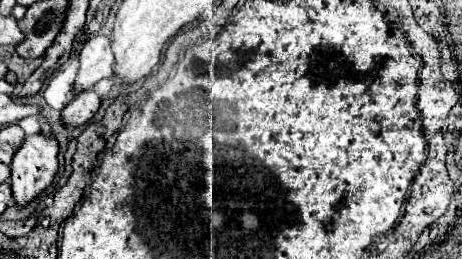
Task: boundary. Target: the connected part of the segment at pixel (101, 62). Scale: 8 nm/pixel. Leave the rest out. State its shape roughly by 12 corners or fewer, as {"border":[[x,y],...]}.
{"border":[[95,35],[79,53],[75,91],[113,75],[107,35]]}

